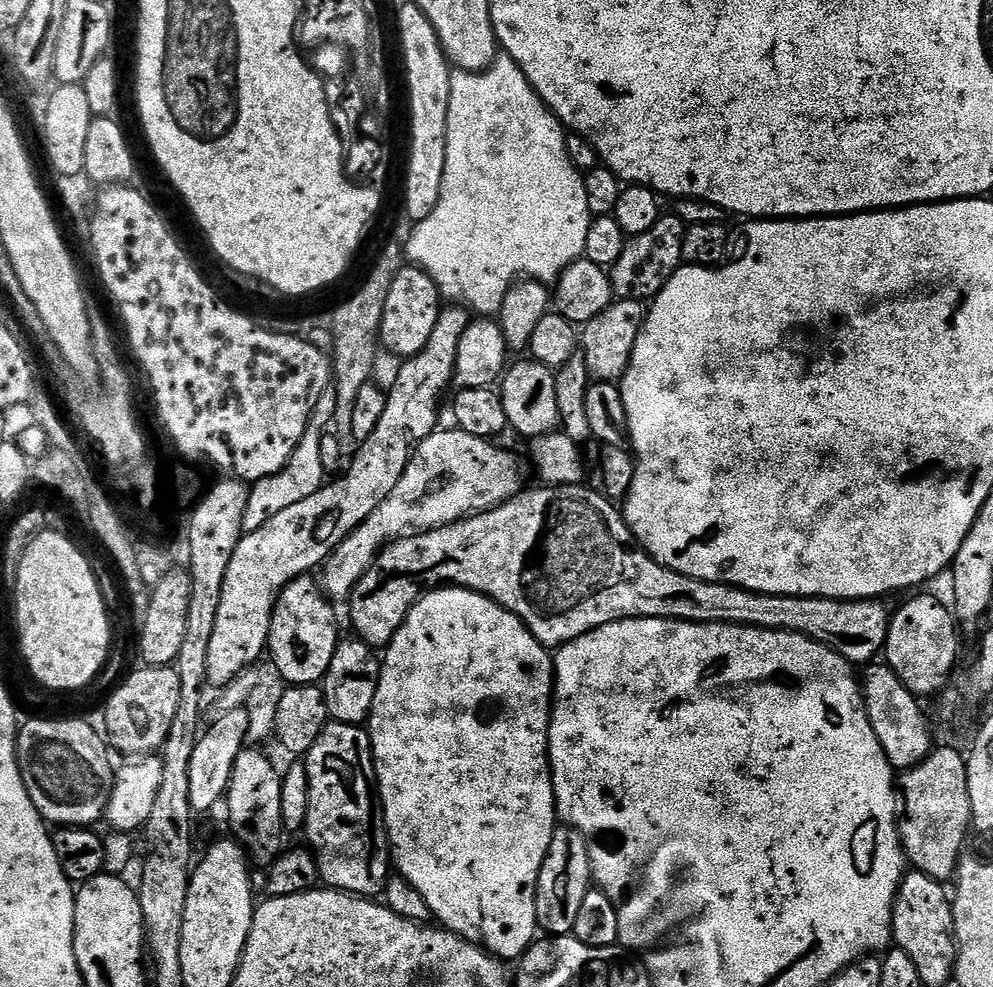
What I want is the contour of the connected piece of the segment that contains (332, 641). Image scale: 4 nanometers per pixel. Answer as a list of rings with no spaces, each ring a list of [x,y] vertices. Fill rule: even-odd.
[[[311,575],[300,576],[284,588],[272,612],[268,652],[277,672],[287,685],[316,684],[323,681],[340,641],[335,605],[319,581]]]

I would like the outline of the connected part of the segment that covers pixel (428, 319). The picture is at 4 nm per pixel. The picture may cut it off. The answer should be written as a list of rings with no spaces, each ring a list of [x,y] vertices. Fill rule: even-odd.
[[[415,266],[401,268],[390,286],[390,294],[386,294],[386,310],[382,310],[379,343],[383,347],[385,344],[399,358],[417,356],[430,339],[441,307],[440,287],[425,272]]]

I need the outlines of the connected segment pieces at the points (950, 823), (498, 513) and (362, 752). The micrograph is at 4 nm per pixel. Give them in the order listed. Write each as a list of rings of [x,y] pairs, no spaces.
[[[940,746],[933,747],[921,764],[901,771],[898,776],[898,796],[902,801],[902,815],[898,820],[900,847],[915,871],[941,882],[955,877],[960,857],[966,852],[964,843],[973,827],[967,780],[965,753]]]
[[[584,484],[539,487],[525,487],[488,512],[477,512],[466,520],[391,541],[387,548],[381,550],[351,594],[355,635],[371,644],[373,649],[383,649],[394,638],[398,626],[406,622],[406,614],[410,614],[412,605],[425,592],[441,586],[455,586],[481,592],[498,602],[515,614],[535,634],[540,644],[552,650],[610,622],[662,618],[689,620],[695,624],[744,624],[747,628],[797,632],[827,648],[833,648],[853,666],[867,666],[884,651],[890,608],[884,605],[887,603],[883,599],[831,600],[825,596],[775,596],[690,578],[662,566],[643,550],[631,552],[620,540],[631,541],[632,531],[624,523],[617,505],[603,491],[596,489],[595,492]]]
[[[330,722],[322,730],[318,742],[314,742],[308,751],[306,765],[309,776],[309,812],[302,832],[308,835],[307,843],[316,856],[321,881],[329,888],[351,892],[353,896],[383,897],[384,888],[390,879],[390,841],[384,821],[384,803],[380,800],[380,788],[376,784],[372,739],[363,727]]]

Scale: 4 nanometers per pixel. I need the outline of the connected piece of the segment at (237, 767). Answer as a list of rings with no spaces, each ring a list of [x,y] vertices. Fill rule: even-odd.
[[[245,746],[234,762],[233,774],[226,793],[228,820],[232,823],[232,834],[247,852],[251,863],[256,866],[272,865],[286,848],[281,777],[281,769],[278,770],[272,765],[271,758],[252,746]]]

